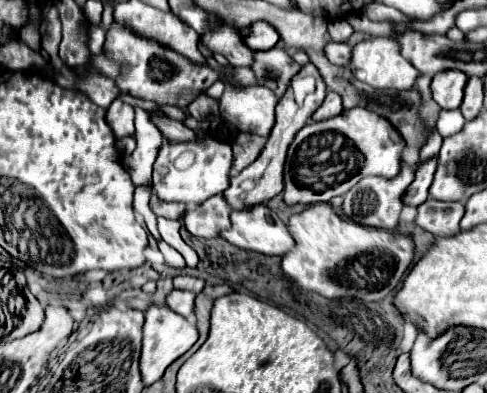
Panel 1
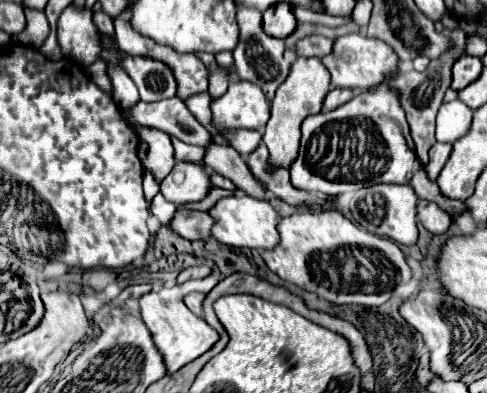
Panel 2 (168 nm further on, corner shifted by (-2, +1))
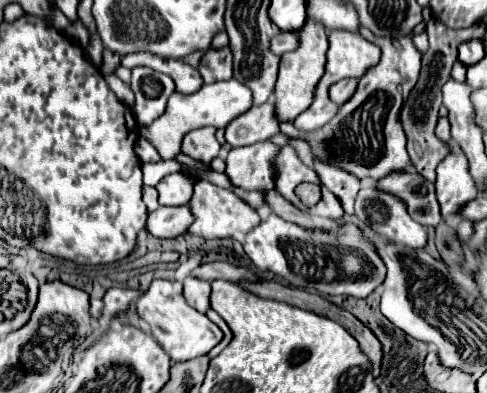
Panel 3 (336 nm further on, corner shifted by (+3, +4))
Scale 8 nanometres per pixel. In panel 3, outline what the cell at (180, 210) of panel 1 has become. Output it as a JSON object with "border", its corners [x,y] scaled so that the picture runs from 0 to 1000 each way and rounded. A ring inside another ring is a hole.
{"border":[[[298,473],[298,478],[294,478],[294,514],[298,514],[302,534],[326,529],[326,514],[322,514],[322,483],[310,478],[310,473]]]}

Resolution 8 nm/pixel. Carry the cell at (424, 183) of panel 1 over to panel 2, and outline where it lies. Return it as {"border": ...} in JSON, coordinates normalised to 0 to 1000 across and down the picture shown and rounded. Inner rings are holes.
{"border":[[[895,364],[887,379],[883,379],[883,410],[879,410],[879,450],[891,461],[899,450],[899,440],[908,435],[912,415],[920,410],[924,399],[924,384],[928,384],[928,369],[924,364]]]}

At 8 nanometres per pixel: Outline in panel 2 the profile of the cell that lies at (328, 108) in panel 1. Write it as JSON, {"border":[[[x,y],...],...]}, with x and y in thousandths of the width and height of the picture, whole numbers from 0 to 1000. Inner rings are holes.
{"border":[[[682,226],[669,252],[665,252],[665,277],[682,277],[682,272],[698,272],[702,262],[710,262],[715,252],[723,252],[727,232],[723,226]]]}

